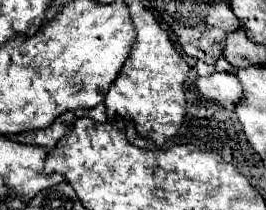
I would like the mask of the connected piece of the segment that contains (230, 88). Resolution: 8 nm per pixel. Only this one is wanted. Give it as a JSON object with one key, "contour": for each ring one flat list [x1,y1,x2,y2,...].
{"contour":[[213,72,209,76,199,76,195,86,207,100,213,100,229,110,233,110,235,102,243,94,239,80,231,72]]}

